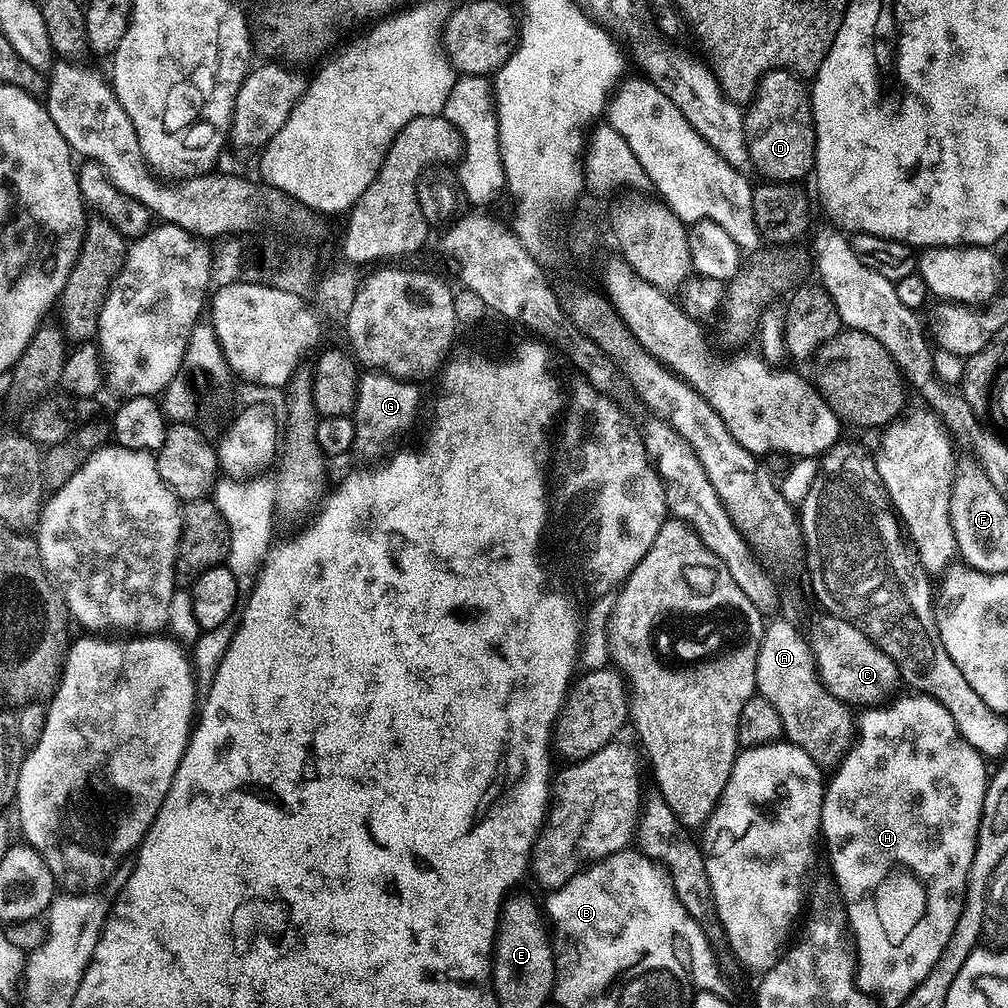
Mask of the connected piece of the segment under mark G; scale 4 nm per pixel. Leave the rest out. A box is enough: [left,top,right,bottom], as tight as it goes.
[354,374,420,457]

